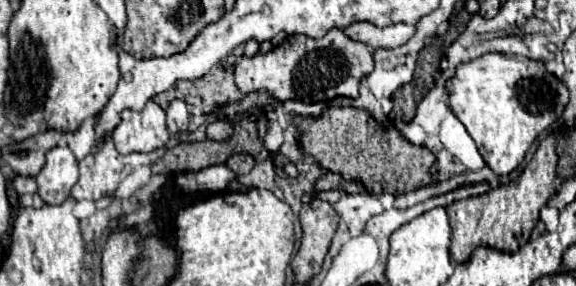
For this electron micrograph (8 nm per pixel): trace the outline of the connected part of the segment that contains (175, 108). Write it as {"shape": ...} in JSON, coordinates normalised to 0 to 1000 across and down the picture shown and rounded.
{"shape":[[[297,353],[293,360],[293,381],[290,381],[290,444],[300,465],[325,458],[325,444],[328,444],[328,395],[325,395],[325,374],[318,367],[318,353]]]}

